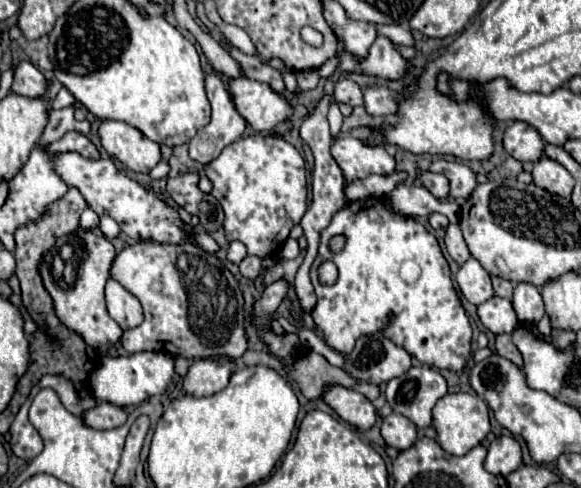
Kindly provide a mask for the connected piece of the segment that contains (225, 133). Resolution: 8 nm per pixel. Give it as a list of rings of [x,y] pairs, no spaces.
[[[217,72],[207,74],[205,92],[213,108],[211,122],[189,140],[189,158],[201,162],[203,166],[215,160],[227,144],[231,144],[243,134],[247,126],[245,120],[235,110],[233,100],[225,86],[227,84],[221,80]]]

